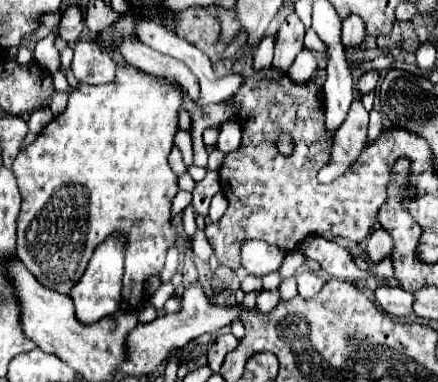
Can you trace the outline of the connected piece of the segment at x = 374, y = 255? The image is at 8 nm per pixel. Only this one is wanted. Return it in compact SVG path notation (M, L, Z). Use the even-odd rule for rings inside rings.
M383 228L375 230L369 236L369 240L367 240L367 258L369 258L369 262L371 264L379 264L381 260L389 258L391 254L393 254L393 240L391 240L391 236Z

